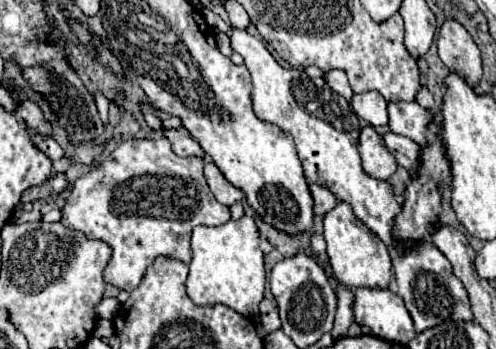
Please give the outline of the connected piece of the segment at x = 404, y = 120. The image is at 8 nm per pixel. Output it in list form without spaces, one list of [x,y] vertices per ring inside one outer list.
[[[397,101],[387,105],[389,129],[397,135],[405,135],[419,145],[425,145],[427,123],[431,121],[429,111],[419,107],[415,101]]]

